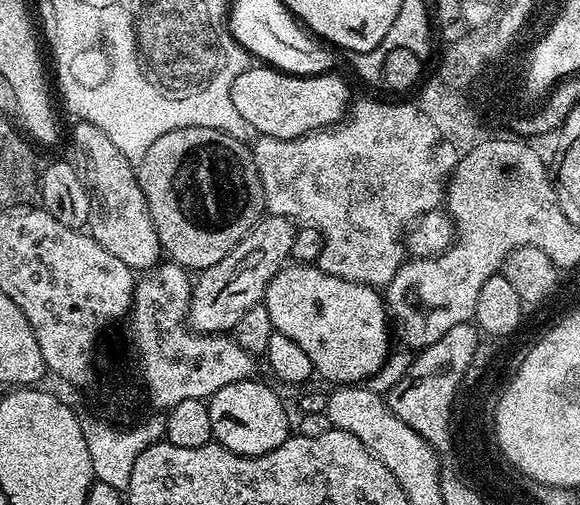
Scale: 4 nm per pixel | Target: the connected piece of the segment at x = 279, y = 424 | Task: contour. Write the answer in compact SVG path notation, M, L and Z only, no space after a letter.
M259 379L239 380L230 386L222 386L207 401L210 410L210 426L212 427L212 438L215 443L221 444L226 450L230 450L239 456L261 456L286 442L290 435L288 429L288 412L280 401L280 396L272 388L259 384Z

